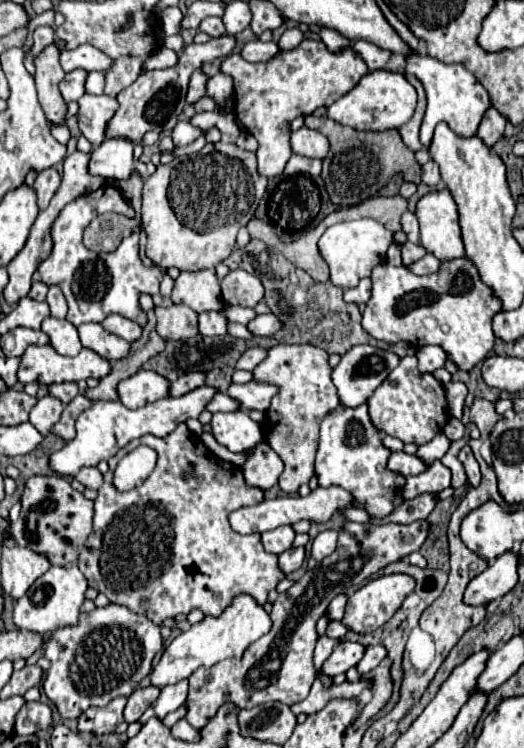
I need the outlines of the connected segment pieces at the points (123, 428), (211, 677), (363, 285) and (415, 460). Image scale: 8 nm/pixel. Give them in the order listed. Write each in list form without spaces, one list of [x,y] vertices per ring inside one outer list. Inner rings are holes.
[[[202,385],[182,397],[164,397],[140,409],[128,409],[120,401],[96,401],[76,419],[76,437],[50,457],[50,467],[62,475],[76,475],[80,467],[90,467],[90,465],[94,467],[98,465],[98,461],[110,459],[132,439],[138,439],[146,433],[164,437],[172,433],[180,423],[184,423],[188,417],[198,417],[216,393],[218,393],[216,387]]]
[[[416,521],[410,525],[400,523],[344,523],[338,531],[338,547],[312,571],[306,571],[300,581],[296,581],[290,591],[278,595],[272,605],[270,619],[272,629],[252,643],[242,659],[224,659],[212,667],[200,667],[196,675],[190,675],[188,691],[188,713],[186,721],[200,729],[210,717],[216,715],[218,707],[226,701],[240,709],[252,709],[260,703],[280,701],[284,705],[294,705],[308,697],[310,685],[316,679],[312,665],[314,645],[318,639],[316,621],[326,611],[328,603],[350,585],[360,585],[364,579],[384,569],[388,563],[404,559],[406,555],[418,551],[426,541],[430,531],[428,521]]]
[[[362,279],[356,287],[352,289],[344,289],[344,301],[348,303],[356,303],[356,305],[364,305],[370,299],[370,279]]]
[[[394,451],[390,455],[390,461],[388,461],[388,469],[390,471],[396,471],[396,473],[402,473],[404,477],[408,475],[418,475],[426,469],[426,461],[422,461],[418,455],[408,455],[404,451]]]

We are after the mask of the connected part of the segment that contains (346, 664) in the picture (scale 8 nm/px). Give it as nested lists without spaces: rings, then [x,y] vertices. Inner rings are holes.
[[[342,641],[334,647],[332,655],[326,659],[322,671],[330,677],[338,675],[338,673],[346,673],[350,667],[358,665],[358,661],[362,659],[366,647],[362,643],[356,641]]]

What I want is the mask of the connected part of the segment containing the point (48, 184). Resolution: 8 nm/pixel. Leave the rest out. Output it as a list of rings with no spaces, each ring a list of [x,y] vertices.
[[[48,167],[48,169],[40,171],[36,181],[34,181],[34,189],[38,193],[40,209],[48,207],[52,195],[56,195],[56,191],[60,189],[60,173],[54,167]]]

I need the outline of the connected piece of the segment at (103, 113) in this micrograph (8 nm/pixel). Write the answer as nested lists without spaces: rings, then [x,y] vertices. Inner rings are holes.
[[[84,93],[78,99],[78,125],[82,135],[96,147],[100,145],[106,137],[104,137],[104,129],[108,119],[116,113],[118,103],[114,97],[108,95],[90,95]]]

